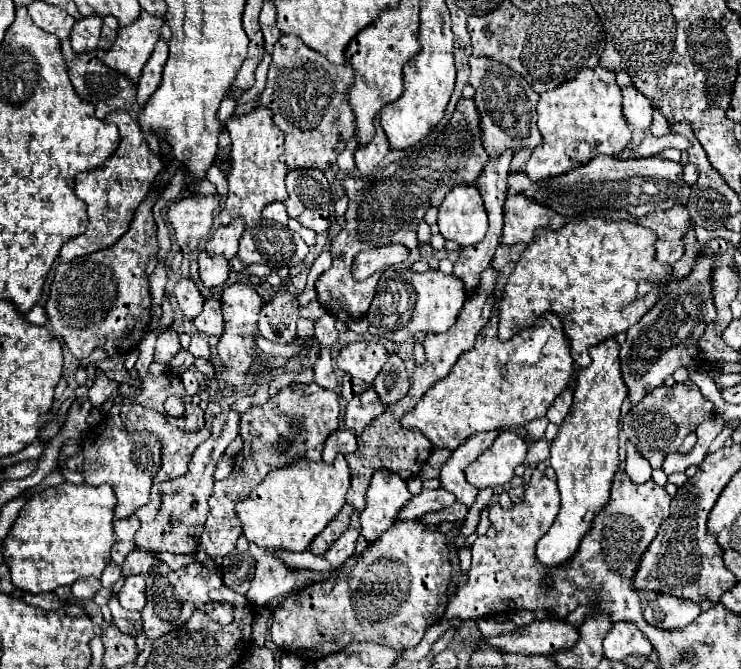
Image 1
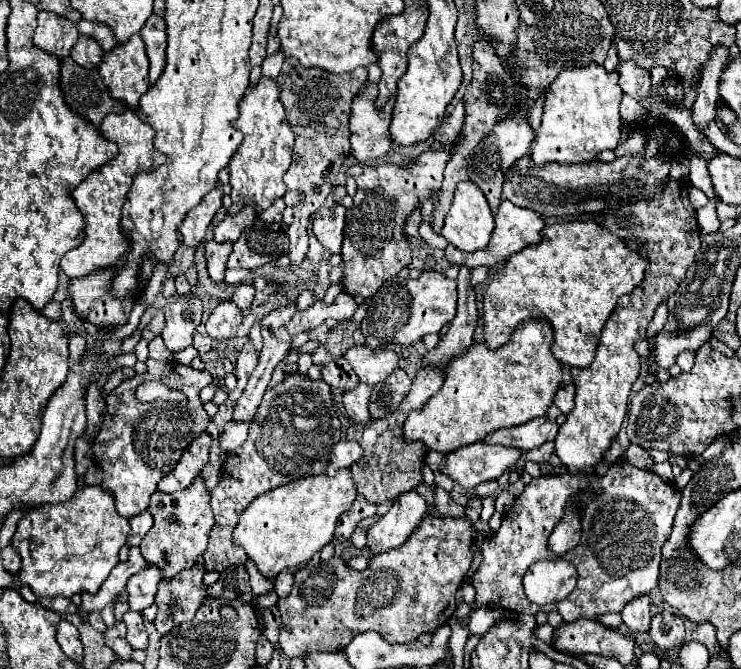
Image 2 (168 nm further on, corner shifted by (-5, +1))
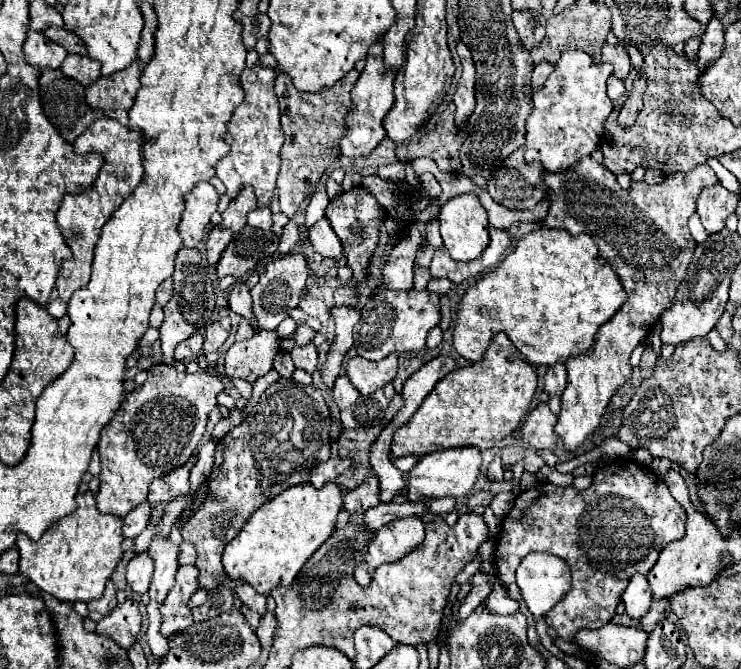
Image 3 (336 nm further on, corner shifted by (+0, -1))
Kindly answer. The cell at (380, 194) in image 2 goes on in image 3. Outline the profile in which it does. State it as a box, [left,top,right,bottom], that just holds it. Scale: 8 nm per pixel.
[326,187,384,283]

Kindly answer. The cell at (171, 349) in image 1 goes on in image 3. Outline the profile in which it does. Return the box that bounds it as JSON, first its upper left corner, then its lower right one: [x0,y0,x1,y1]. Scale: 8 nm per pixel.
[160,247,216,365]

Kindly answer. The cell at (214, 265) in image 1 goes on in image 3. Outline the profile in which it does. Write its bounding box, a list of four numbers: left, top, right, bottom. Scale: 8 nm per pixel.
[206,227,232,265]

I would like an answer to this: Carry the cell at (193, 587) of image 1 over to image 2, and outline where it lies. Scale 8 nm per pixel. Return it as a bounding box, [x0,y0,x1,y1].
[153,565,207,635]

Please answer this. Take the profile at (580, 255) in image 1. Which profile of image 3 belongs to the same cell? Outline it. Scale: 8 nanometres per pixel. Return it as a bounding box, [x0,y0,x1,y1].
[452,229,626,365]

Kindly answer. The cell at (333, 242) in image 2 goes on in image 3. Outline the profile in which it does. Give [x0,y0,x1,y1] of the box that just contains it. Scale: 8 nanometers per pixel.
[310,217,342,259]

